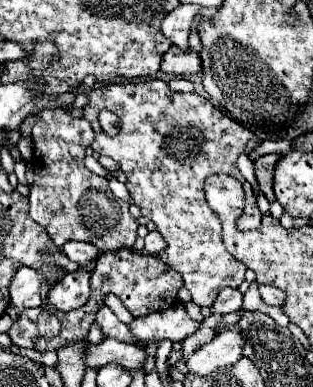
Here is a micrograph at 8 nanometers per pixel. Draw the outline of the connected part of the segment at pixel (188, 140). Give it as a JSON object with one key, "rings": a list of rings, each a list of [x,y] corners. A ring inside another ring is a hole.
{"rings":[[[161,79],[93,87],[89,103],[83,107],[83,119],[87,119],[95,131],[93,151],[115,159],[127,175],[127,189],[133,201],[141,207],[143,215],[157,225],[157,231],[167,243],[159,257],[171,269],[181,273],[193,301],[199,307],[211,307],[221,289],[239,287],[245,281],[247,267],[225,249],[221,239],[221,219],[207,205],[203,187],[205,179],[213,173],[235,177],[245,191],[245,207],[237,219],[237,229],[257,229],[261,213],[253,189],[237,171],[235,161],[241,153],[247,153],[247,141],[255,141],[257,145],[263,141],[213,107],[209,99],[199,93],[171,91]],[[103,109],[113,111],[119,117],[121,131],[117,135],[107,135],[101,129],[97,115]]]}

